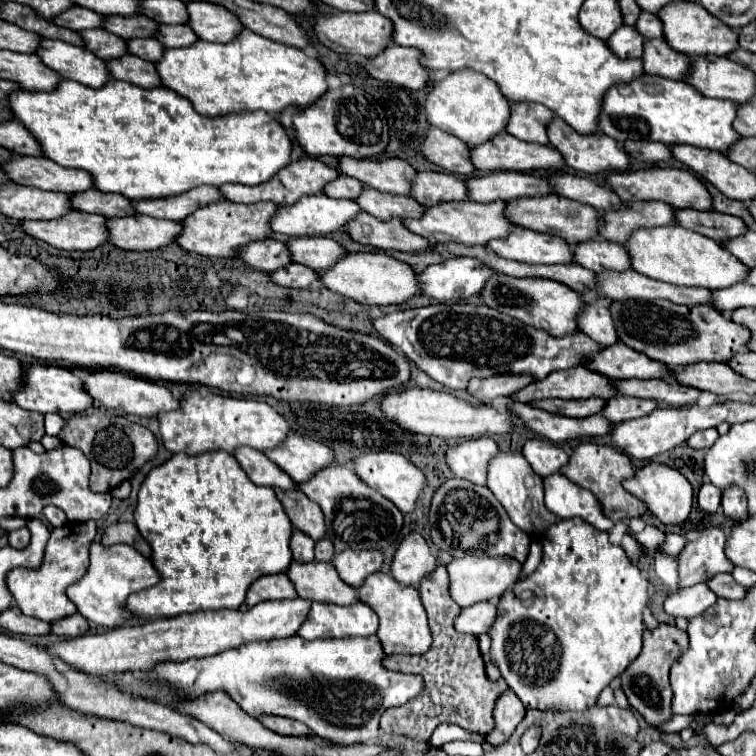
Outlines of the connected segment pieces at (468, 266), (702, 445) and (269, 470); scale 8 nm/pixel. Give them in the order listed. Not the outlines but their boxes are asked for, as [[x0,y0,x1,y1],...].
[[418,257,496,303],[688,427,718,449],[232,447,296,489]]

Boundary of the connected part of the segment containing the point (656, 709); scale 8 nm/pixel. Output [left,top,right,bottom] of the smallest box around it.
[620,623,688,725]

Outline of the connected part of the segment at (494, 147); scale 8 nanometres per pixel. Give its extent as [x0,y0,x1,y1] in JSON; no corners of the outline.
[472,133,564,171]

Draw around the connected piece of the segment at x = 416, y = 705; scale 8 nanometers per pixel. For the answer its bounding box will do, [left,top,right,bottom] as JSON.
[382,563,508,741]

